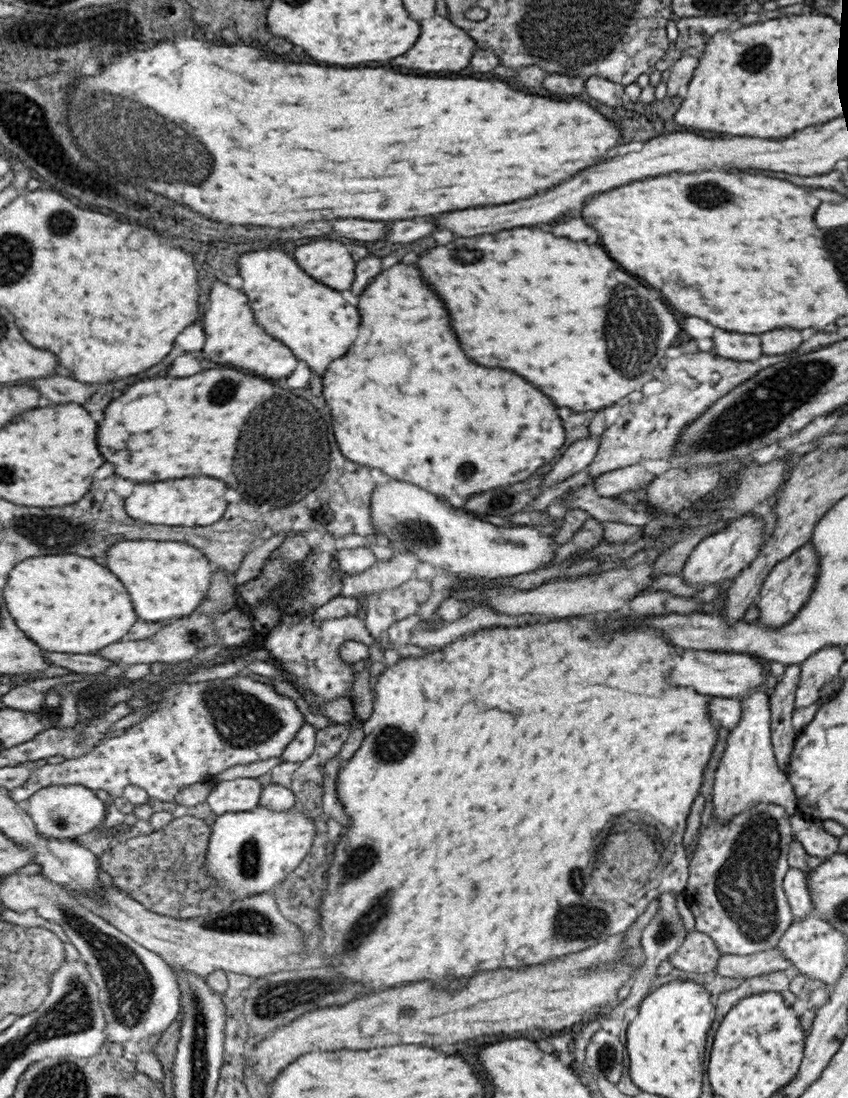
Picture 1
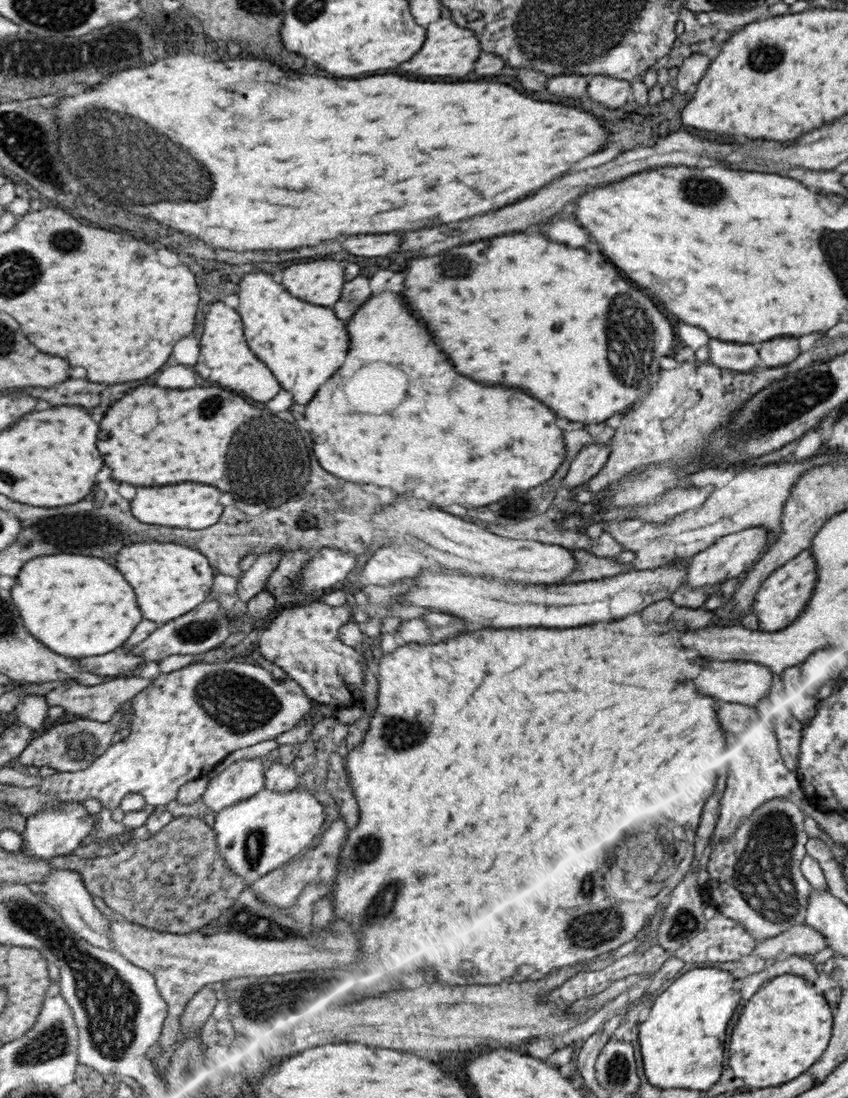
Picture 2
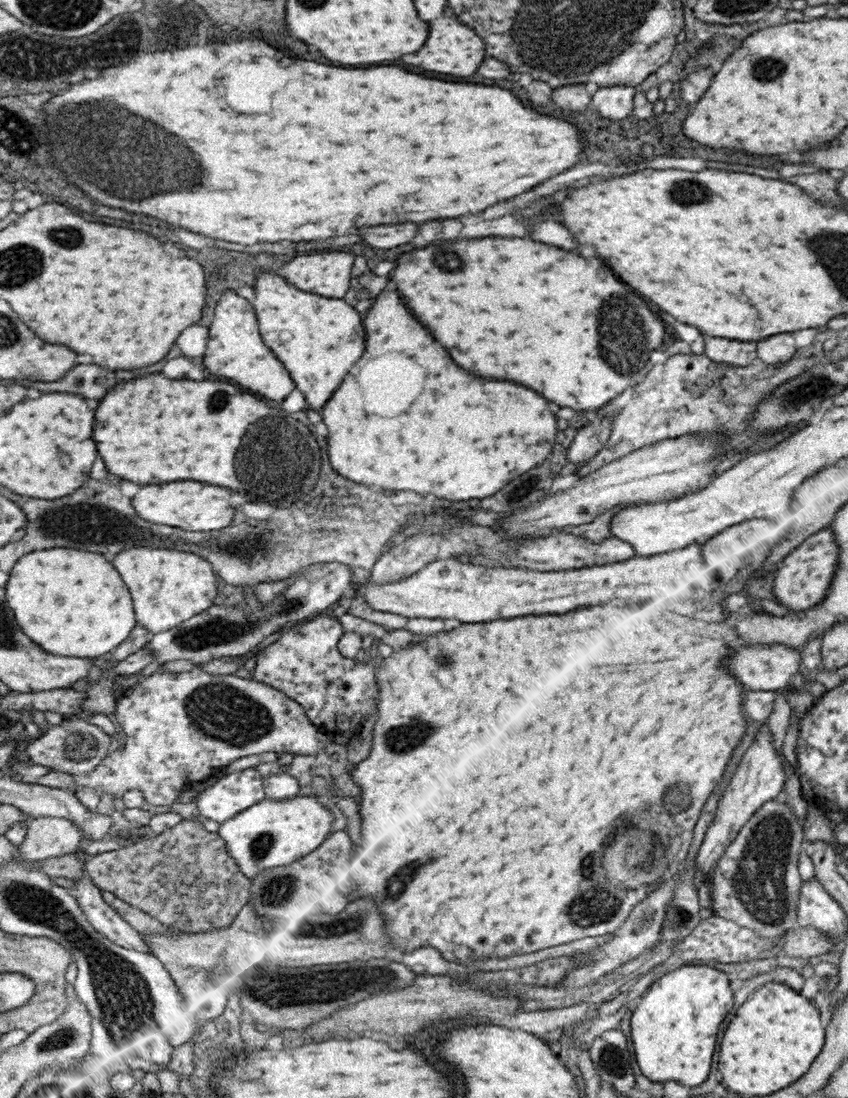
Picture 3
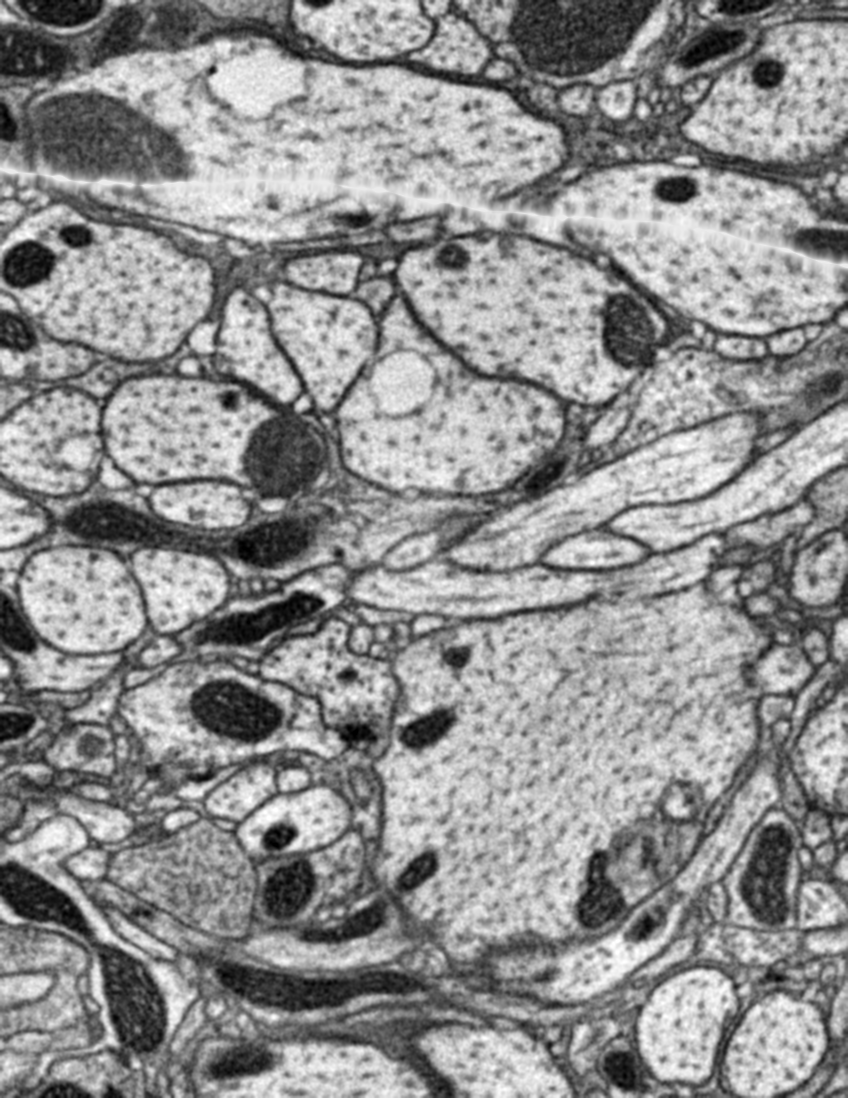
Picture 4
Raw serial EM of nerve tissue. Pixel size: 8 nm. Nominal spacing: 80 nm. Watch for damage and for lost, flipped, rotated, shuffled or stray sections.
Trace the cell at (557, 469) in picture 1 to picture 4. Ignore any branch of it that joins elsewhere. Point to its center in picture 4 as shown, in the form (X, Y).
(605, 429)

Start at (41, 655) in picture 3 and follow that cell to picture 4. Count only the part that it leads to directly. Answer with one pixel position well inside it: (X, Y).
(39, 668)

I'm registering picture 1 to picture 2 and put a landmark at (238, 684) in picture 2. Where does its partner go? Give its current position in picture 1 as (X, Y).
(239, 696)

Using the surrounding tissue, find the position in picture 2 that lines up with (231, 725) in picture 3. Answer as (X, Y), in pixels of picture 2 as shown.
(238, 709)

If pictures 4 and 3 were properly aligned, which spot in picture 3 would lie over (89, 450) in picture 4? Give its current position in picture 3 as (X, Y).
(80, 452)

